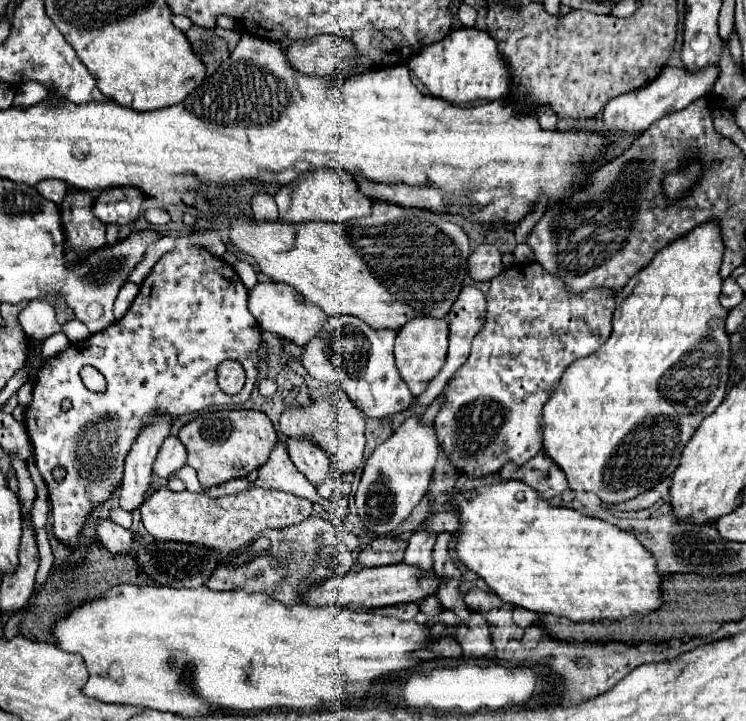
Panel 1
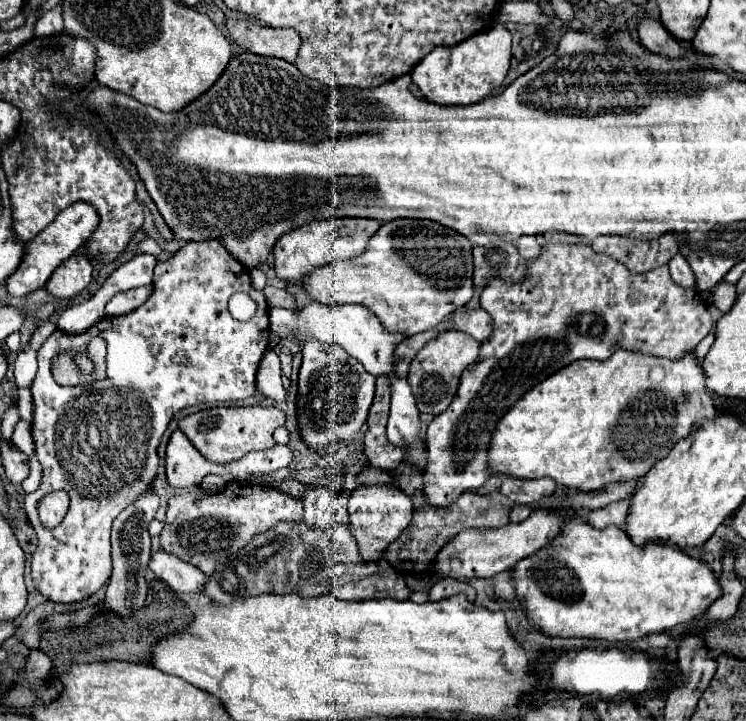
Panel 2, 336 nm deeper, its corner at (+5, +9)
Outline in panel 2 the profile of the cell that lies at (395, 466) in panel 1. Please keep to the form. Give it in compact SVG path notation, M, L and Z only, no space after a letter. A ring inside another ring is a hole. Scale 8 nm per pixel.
M357 488L349 498L349 526L353 538L359 546L359 554L363 562L379 562L387 546L401 536L401 532L409 526L413 514L411 498L399 488L385 490L369 490Z

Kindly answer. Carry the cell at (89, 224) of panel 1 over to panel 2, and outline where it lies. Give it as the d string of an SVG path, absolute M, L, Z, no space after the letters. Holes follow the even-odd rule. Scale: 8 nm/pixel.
M73 254L53 272L45 288L55 298L71 298L89 286L91 270L91 262L83 254Z

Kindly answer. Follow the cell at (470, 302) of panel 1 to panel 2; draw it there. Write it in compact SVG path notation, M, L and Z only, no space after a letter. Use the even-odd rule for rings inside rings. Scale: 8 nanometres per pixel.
M461 308L453 314L453 320L457 322L457 330L471 334L477 342L483 342L493 332L493 320L483 308L477 310Z

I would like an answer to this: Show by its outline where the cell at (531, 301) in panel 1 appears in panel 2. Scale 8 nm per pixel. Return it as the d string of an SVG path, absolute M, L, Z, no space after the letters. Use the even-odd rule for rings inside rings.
M555 244L543 248L541 256L527 262L529 276L521 284L493 280L483 288L481 308L489 312L495 322L495 330L489 340L481 344L481 356L475 366L469 366L461 376L461 386L457 398L445 410L433 418L427 428L427 468L423 472L421 494L427 498L429 506L447 508L463 492L483 486L491 474L487 474L487 442L495 428L495 422L521 398L527 390L551 376L557 370L569 366L575 360L591 358L605 360L615 350L643 352L657 358L679 360L711 332L713 318L707 308L707 300L691 288L681 288L671 280L669 266L649 270L645 274L633 274L621 262L593 252L591 246L579 244Z

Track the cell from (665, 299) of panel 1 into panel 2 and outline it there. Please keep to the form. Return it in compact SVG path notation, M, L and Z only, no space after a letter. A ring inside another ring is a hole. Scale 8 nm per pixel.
M617 350L603 362L577 360L519 398L497 422L491 434L487 444L487 470L489 474L505 474L523 480L549 476L561 486L593 492L609 482L643 478L653 464L663 460L697 424L713 420L715 416L717 410L705 390L705 374L693 352L685 354L683 360L673 362Z

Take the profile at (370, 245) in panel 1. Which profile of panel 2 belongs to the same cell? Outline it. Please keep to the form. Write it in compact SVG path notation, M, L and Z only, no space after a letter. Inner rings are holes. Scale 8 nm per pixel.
M383 228L369 240L369 250L361 258L351 258L317 268L309 278L305 278L303 290L313 296L313 300L327 306L337 304L361 304L377 312L377 318L387 326L389 332L399 332L403 336L413 336L435 328L441 320L453 314L457 308L465 306L473 296L473 256L471 242L447 230L439 236L423 236L417 232L385 232Z

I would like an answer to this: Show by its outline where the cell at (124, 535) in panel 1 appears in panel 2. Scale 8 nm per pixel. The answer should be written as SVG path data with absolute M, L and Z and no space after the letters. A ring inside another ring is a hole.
M163 550L153 552L149 568L163 580L167 582L175 592L183 594L197 594L203 592L207 584L207 576L201 574L195 566L189 566L187 562L177 560L173 554L165 554Z

